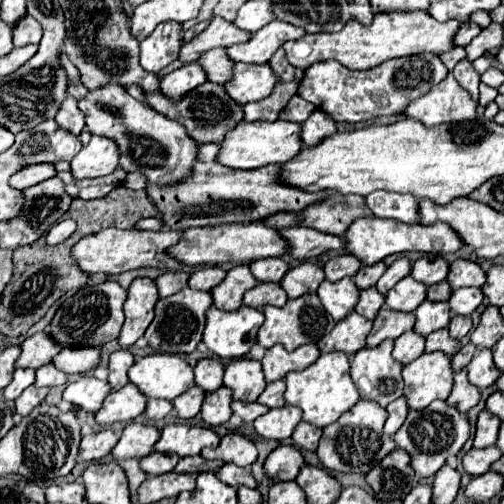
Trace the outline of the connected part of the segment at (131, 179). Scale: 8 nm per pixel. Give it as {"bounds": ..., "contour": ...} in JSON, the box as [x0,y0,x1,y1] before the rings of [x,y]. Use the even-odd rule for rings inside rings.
{"bounds":[124,171,146,190],"contour":[[[139,171],[128,173],[124,185],[133,190],[140,190],[146,187],[146,179]]]}

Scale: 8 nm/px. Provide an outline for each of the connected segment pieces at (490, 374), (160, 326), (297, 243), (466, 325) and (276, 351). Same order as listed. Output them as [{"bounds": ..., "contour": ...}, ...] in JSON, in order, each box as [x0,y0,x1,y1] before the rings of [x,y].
[{"bounds":[466,349,500,389],"contour":[[[478,349],[466,369],[468,369],[470,383],[476,385],[478,389],[490,387],[498,379],[498,375],[500,375],[500,371],[494,367],[490,349]]]},{"bounds":[144,287,212,353],"contour":[[[184,287],[182,291],[160,299],[156,303],[156,317],[146,329],[144,337],[148,339],[154,351],[162,353],[192,353],[196,345],[202,341],[202,331],[206,323],[206,311],[212,305],[212,295],[208,291],[192,291]]]},{"bounds":[280,225,346,259],"contour":[[[302,225],[292,229],[282,229],[280,235],[290,243],[290,255],[294,259],[310,259],[326,251],[346,249],[346,241],[342,241],[342,237],[334,237],[330,233],[318,233],[316,229],[306,229]]]},{"bounds":[448,317,472,339],"contour":[[[452,317],[448,329],[450,329],[452,339],[462,339],[472,329],[472,321],[470,317]]]},{"bounds":[262,345,320,381],"contour":[[[274,345],[266,351],[262,359],[266,381],[284,379],[290,371],[302,371],[318,359],[320,351],[316,345],[300,345],[294,351],[286,351],[282,345]]]}]

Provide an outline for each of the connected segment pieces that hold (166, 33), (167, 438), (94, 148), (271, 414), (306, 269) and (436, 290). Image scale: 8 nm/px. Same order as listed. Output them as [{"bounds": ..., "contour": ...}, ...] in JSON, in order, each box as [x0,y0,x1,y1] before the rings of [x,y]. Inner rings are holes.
[{"bounds":[140,21,182,73],"contour":[[[168,21],[160,23],[142,43],[140,43],[140,65],[150,71],[158,73],[168,63],[178,59],[182,47],[182,25]]]},{"bounds":[154,425,220,457],"contour":[[[166,425],[154,449],[162,453],[178,453],[178,457],[198,455],[204,447],[218,447],[220,437],[208,427],[196,425]]]},{"bounds":[72,135,118,179],"contour":[[[92,135],[90,143],[72,159],[72,175],[76,179],[108,175],[118,167],[118,145],[110,137]]]},{"bounds":[254,405,302,441],"contour":[[[284,405],[278,409],[270,409],[266,415],[258,417],[258,421],[254,421],[254,429],[264,439],[282,441],[292,435],[300,419],[302,419],[302,411],[298,407]]]},{"bounds":[280,261,324,299],"contour":[[[304,261],[296,267],[292,267],[284,279],[280,281],[282,289],[288,293],[290,299],[296,299],[300,295],[306,293],[314,293],[318,289],[318,285],[324,281],[324,271],[320,265]]]},{"bounds":[428,281,452,301],"contour":[[[446,281],[428,287],[428,299],[430,301],[448,301],[450,293],[452,293],[452,289],[450,289],[450,285],[446,285]]]}]

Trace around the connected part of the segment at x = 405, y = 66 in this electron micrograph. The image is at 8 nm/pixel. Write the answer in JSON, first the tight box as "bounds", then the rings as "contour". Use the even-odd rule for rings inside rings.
{"bounds":[298,53,448,123],"contour":[[[434,53],[398,57],[394,61],[386,61],[366,71],[346,69],[344,65],[338,65],[338,61],[320,61],[306,69],[304,79],[298,87],[298,95],[314,103],[324,113],[328,113],[334,121],[358,123],[374,119],[378,115],[404,113],[410,101],[428,93],[434,85],[446,79],[446,75],[448,75],[446,65]]]}

